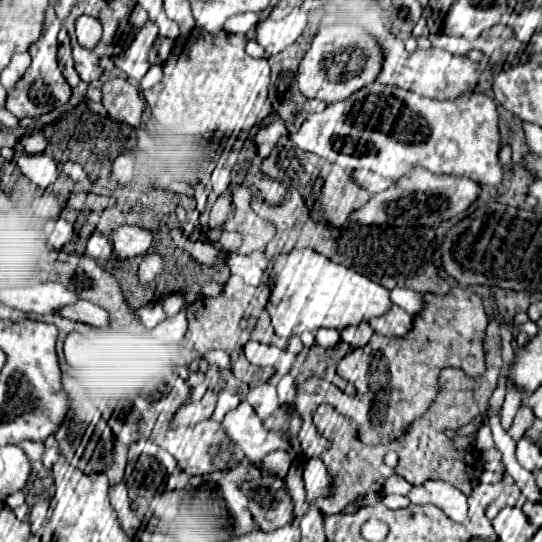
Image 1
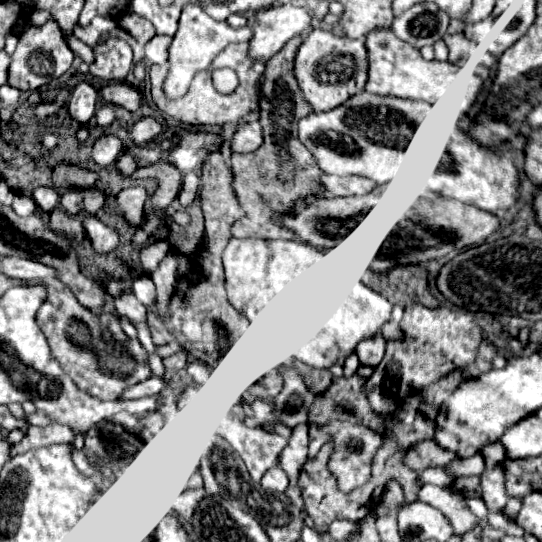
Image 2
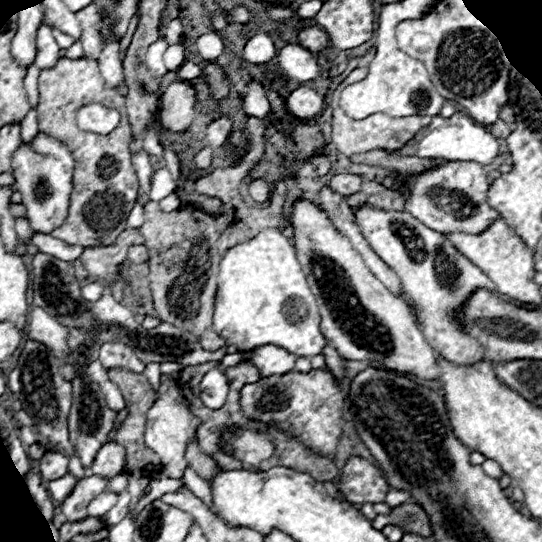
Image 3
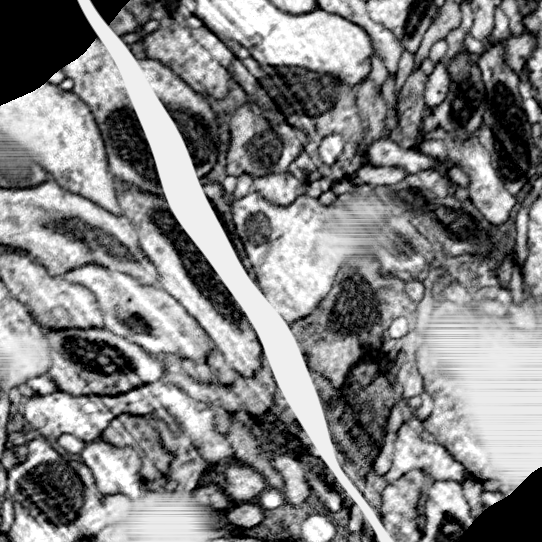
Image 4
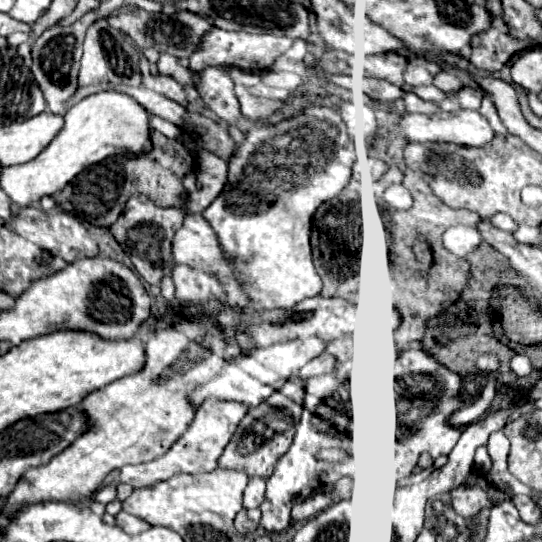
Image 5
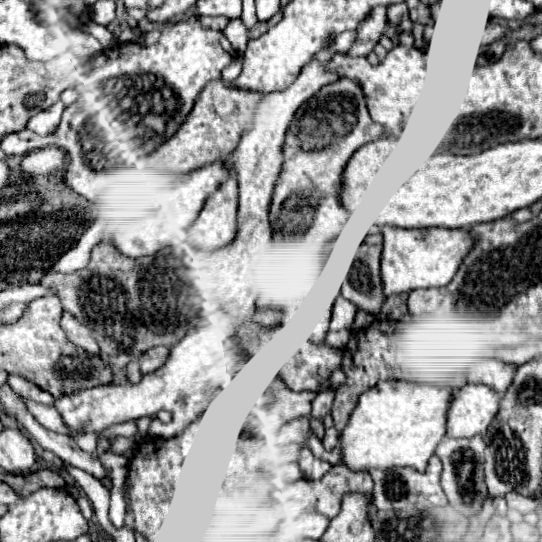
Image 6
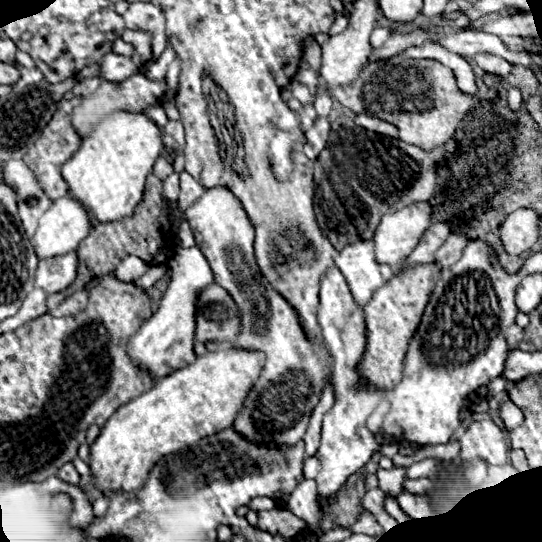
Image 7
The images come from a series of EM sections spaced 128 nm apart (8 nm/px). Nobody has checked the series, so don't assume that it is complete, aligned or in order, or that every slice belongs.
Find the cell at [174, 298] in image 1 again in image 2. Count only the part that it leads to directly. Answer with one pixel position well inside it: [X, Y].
[145, 290]

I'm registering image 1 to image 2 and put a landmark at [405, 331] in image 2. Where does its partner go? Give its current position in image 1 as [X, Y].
[390, 307]

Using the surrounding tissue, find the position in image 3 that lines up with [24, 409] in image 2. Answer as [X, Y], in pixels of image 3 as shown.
[10, 188]

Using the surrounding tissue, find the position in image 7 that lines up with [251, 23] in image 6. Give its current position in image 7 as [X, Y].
[379, 473]

